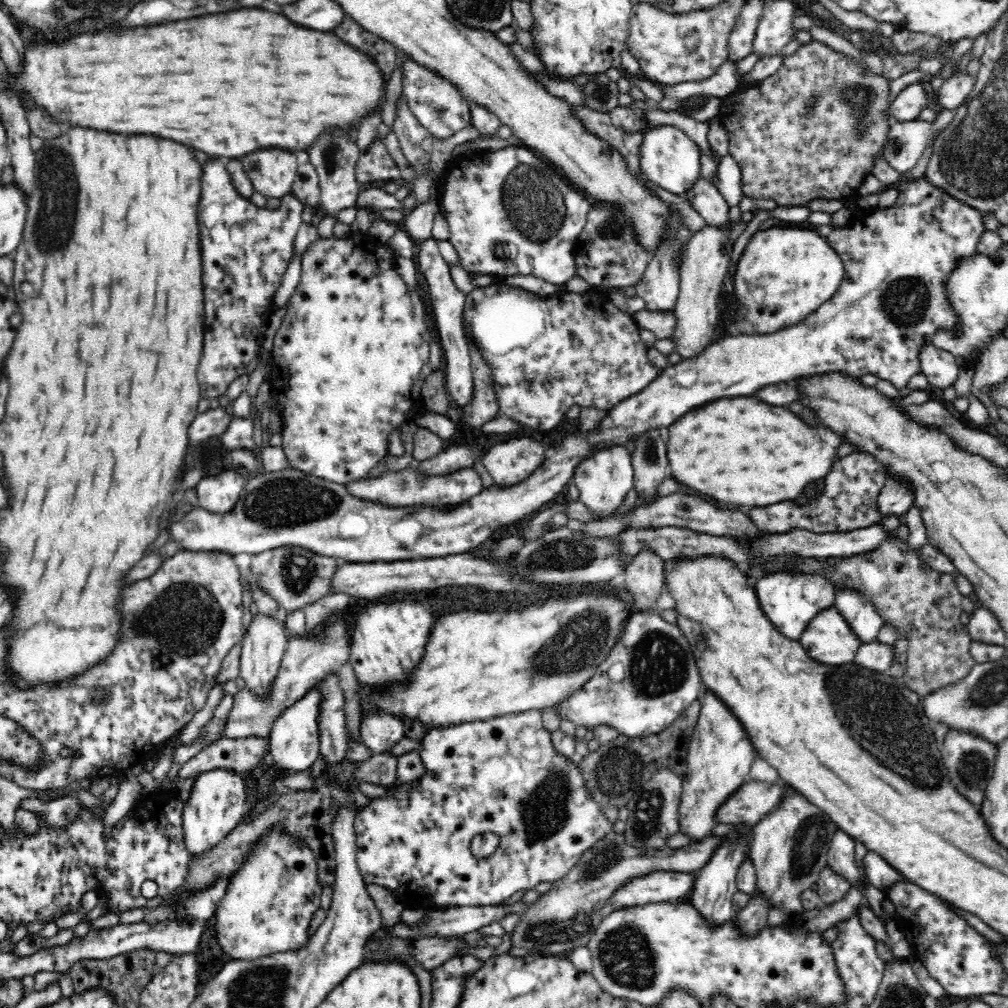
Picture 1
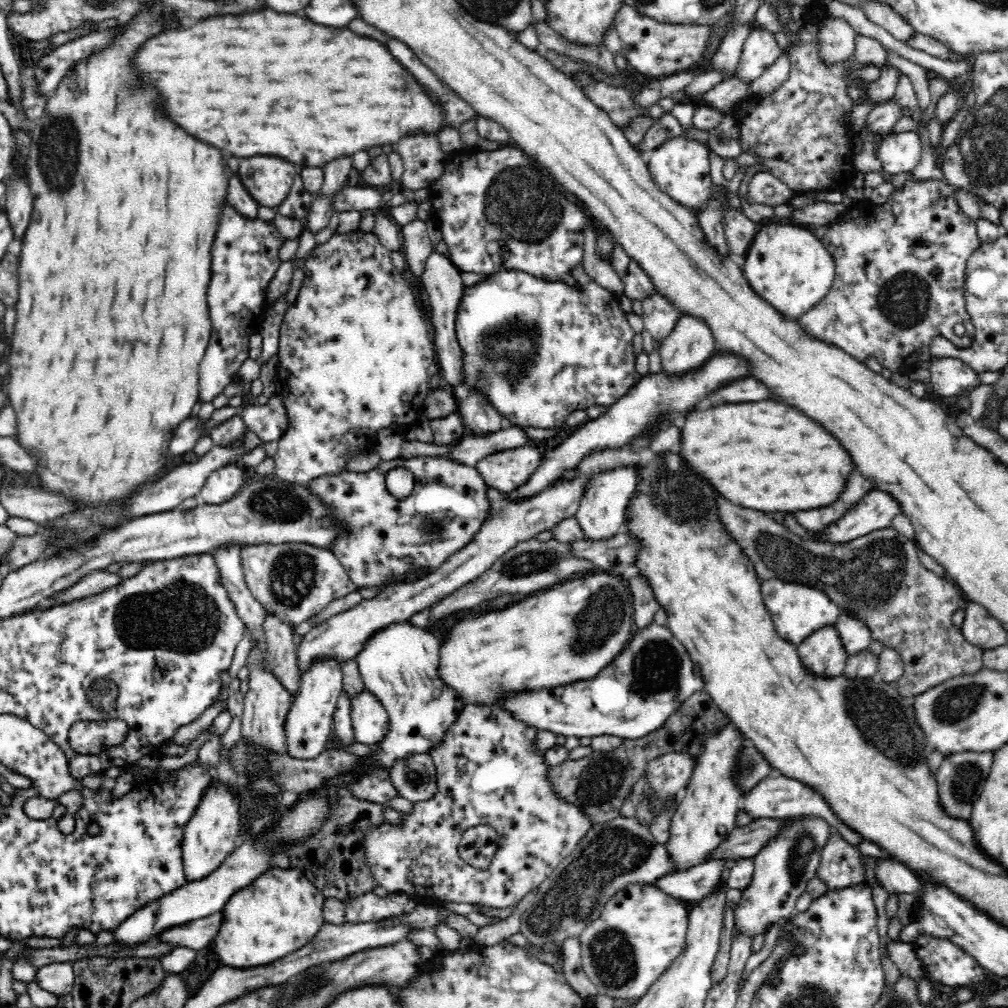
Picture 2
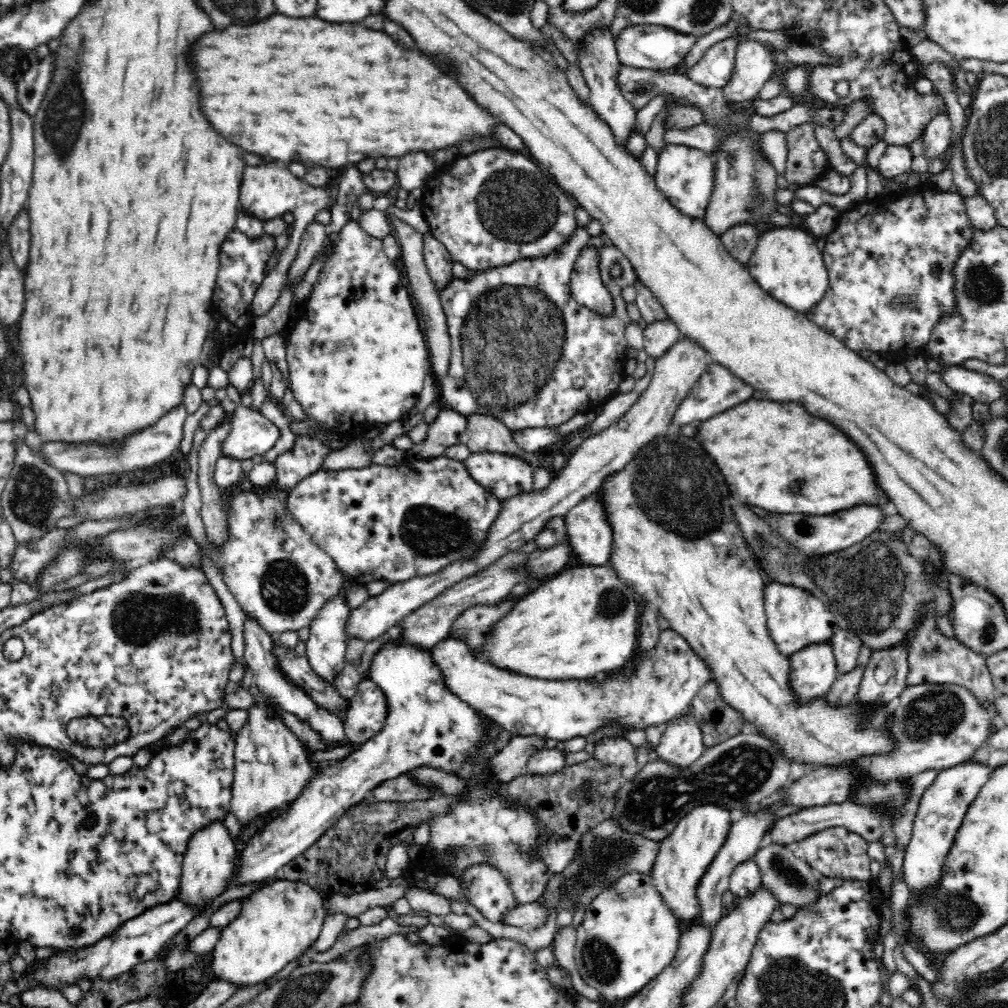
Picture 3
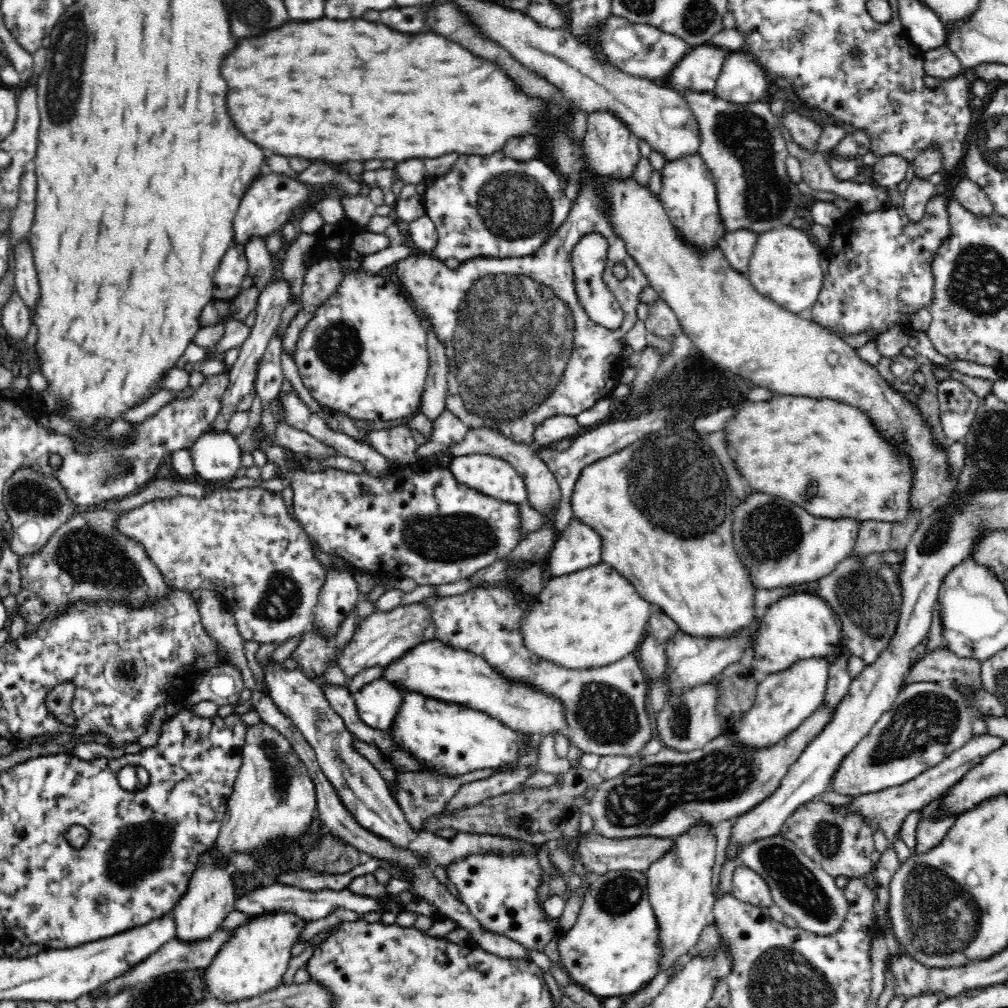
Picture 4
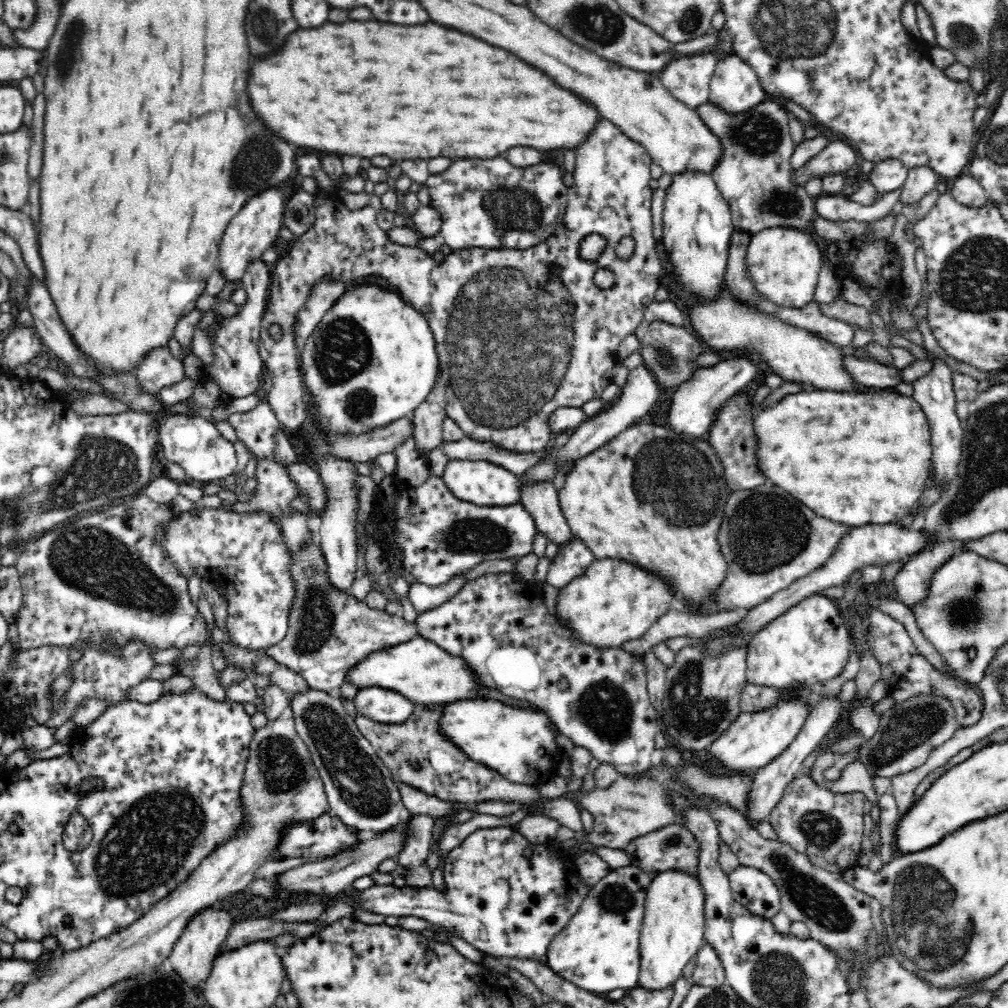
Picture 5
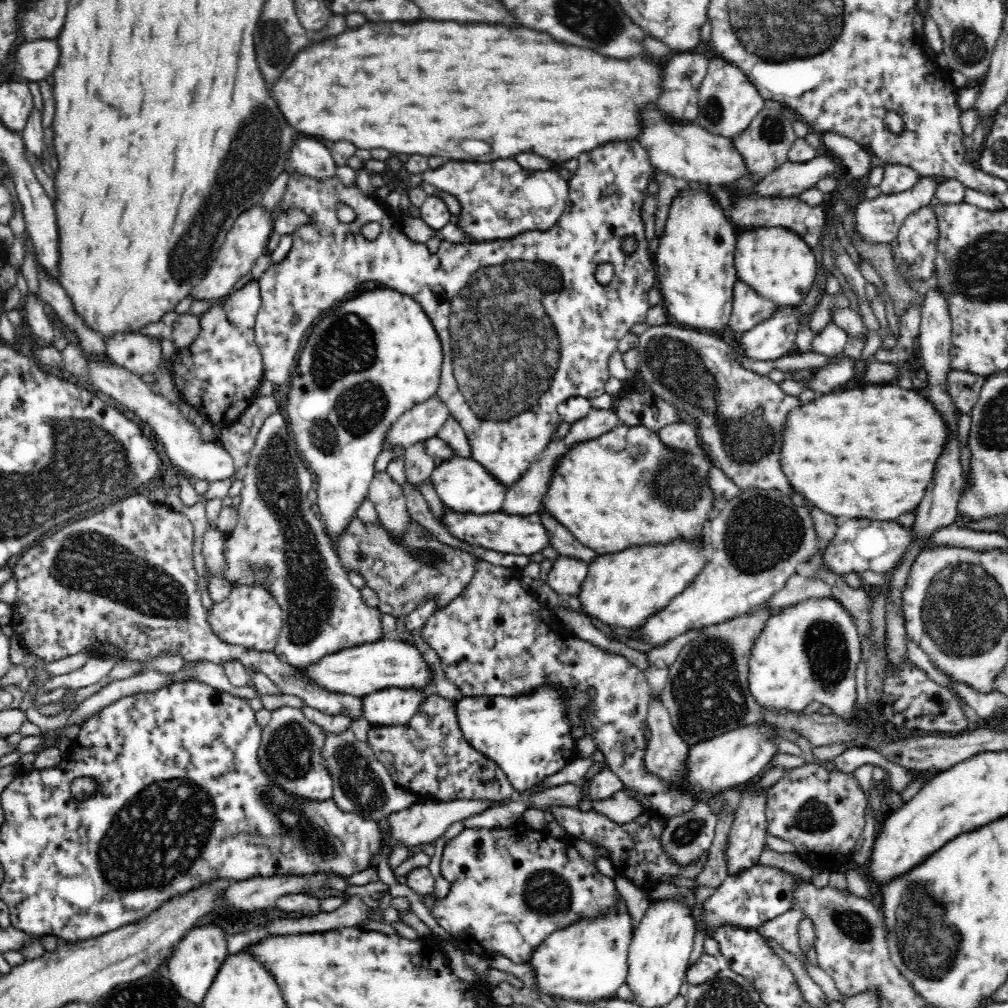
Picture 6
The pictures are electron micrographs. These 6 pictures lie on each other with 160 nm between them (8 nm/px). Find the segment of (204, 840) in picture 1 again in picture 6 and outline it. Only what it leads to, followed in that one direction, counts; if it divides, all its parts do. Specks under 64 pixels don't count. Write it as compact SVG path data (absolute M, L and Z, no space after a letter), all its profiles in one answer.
M215 924L197 925L175 946L166 964L166 970L170 974L170 982L176 986L182 998L194 1004L200 1004L204 1000L220 966L229 956L226 934L225 930Z

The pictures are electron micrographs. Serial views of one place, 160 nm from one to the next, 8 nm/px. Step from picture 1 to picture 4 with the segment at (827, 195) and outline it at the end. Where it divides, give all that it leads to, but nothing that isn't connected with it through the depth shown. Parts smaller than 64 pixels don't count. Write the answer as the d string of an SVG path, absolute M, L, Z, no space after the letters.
M793 110L783 115L780 120L787 136L792 138L796 145L800 145L806 151L818 153L817 142L823 127L814 121L805 119Z

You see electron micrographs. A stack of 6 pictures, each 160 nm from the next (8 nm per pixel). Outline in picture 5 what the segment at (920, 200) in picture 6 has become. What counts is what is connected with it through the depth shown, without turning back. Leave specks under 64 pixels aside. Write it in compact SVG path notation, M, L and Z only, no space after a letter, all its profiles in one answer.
M928 166L914 167L908 170L907 178L902 186L899 200L902 204L914 204L922 196L936 188L938 173Z

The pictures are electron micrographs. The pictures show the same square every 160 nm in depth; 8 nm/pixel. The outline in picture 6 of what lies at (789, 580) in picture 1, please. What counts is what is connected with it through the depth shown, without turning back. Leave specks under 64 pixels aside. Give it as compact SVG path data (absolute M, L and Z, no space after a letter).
M808 598L766 620L749 660L749 691L761 706L802 710L818 700L845 719L856 715L855 672L861 638L855 620L834 598Z

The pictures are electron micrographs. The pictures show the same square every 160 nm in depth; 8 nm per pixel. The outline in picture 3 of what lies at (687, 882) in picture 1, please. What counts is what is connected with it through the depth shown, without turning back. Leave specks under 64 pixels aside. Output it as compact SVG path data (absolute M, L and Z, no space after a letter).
M758 812L758 814L748 814L748 816L740 818L737 822L733 822L726 842L714 857L709 870L706 870L706 873L702 876L698 887L696 887L696 897L698 897L698 903L700 903L701 915L699 919L703 920L703 923L707 926L715 926L722 918L722 896L729 890L729 879L732 872L740 864L754 858L762 846L765 845L774 821L772 814Z

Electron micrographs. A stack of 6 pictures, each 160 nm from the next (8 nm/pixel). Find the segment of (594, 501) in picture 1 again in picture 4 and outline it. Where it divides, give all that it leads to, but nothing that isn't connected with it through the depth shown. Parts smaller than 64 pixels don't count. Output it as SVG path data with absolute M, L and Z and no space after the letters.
M572 516L547 556L548 568L552 577L565 576L602 563L601 556L602 537L591 526Z

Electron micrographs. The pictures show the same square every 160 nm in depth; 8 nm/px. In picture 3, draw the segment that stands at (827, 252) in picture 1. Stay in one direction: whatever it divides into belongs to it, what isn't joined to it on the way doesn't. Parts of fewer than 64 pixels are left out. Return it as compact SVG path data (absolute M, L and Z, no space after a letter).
M777 227L760 234L755 251L746 267L763 291L788 308L806 313L827 293L829 274L820 248L809 231Z

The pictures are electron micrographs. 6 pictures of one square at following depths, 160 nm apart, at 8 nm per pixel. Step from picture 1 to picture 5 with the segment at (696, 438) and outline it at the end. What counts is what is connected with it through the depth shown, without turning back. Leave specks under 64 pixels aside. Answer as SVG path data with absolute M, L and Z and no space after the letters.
M868 389L858 394L847 394L846 392L829 392L828 390L815 390L806 392L799 391L797 394L788 394L774 406L764 407L762 411L752 416L752 429L754 436L758 440L758 466L762 466L764 476L790 492L794 498L802 500L808 508L816 515L827 518L836 523L842 523L848 527L861 527L864 525L875 524L883 525L888 523L900 522L908 516L910 508L918 502L920 494L924 492L924 484L928 478L928 468L930 468L930 458L932 458L932 446L930 446L930 430L928 430L928 420L920 408L920 404L914 398L903 396L895 390L888 389Z

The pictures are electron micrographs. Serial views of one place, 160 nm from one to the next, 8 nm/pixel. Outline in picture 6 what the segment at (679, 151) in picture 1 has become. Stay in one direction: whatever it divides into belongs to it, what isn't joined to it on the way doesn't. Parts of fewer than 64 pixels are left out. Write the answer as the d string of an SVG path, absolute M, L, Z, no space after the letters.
M681 183L673 198L665 222L660 244L654 253L658 287L663 294L662 303L674 324L686 328L718 334L729 328L732 314L732 288L737 275L735 269L736 226L729 220L725 209L715 198L717 187L696 183Z

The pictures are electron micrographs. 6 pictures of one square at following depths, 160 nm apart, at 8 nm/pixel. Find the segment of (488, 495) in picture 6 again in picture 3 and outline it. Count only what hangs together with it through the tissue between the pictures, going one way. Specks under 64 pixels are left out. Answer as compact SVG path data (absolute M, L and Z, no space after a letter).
M472 453L463 462L470 476L501 500L533 488L534 467L518 455Z

